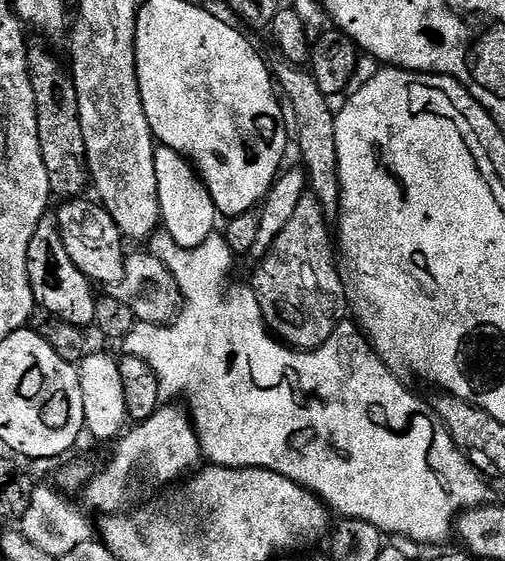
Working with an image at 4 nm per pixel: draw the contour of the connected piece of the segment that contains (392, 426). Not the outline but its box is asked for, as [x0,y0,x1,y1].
[121,230,489,544]

